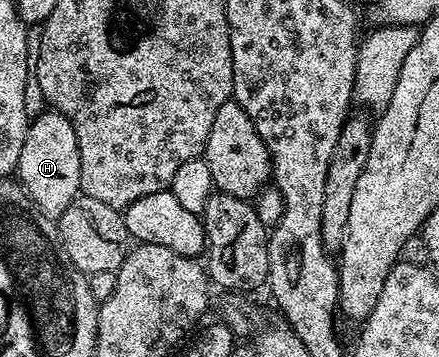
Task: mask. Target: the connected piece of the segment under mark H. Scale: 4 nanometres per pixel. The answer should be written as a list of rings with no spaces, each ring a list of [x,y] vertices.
[[[44,110],[29,123],[26,130],[26,142],[22,142],[18,179],[29,198],[36,203],[47,216],[59,218],[81,195],[80,155],[78,138],[74,126],[58,110]]]

